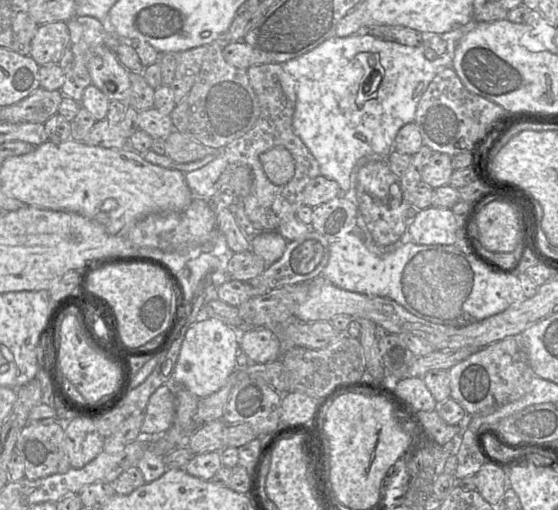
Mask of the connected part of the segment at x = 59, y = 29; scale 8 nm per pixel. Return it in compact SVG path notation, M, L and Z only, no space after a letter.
M58 21L39 25L30 52L39 66L59 63L69 42L67 23Z

